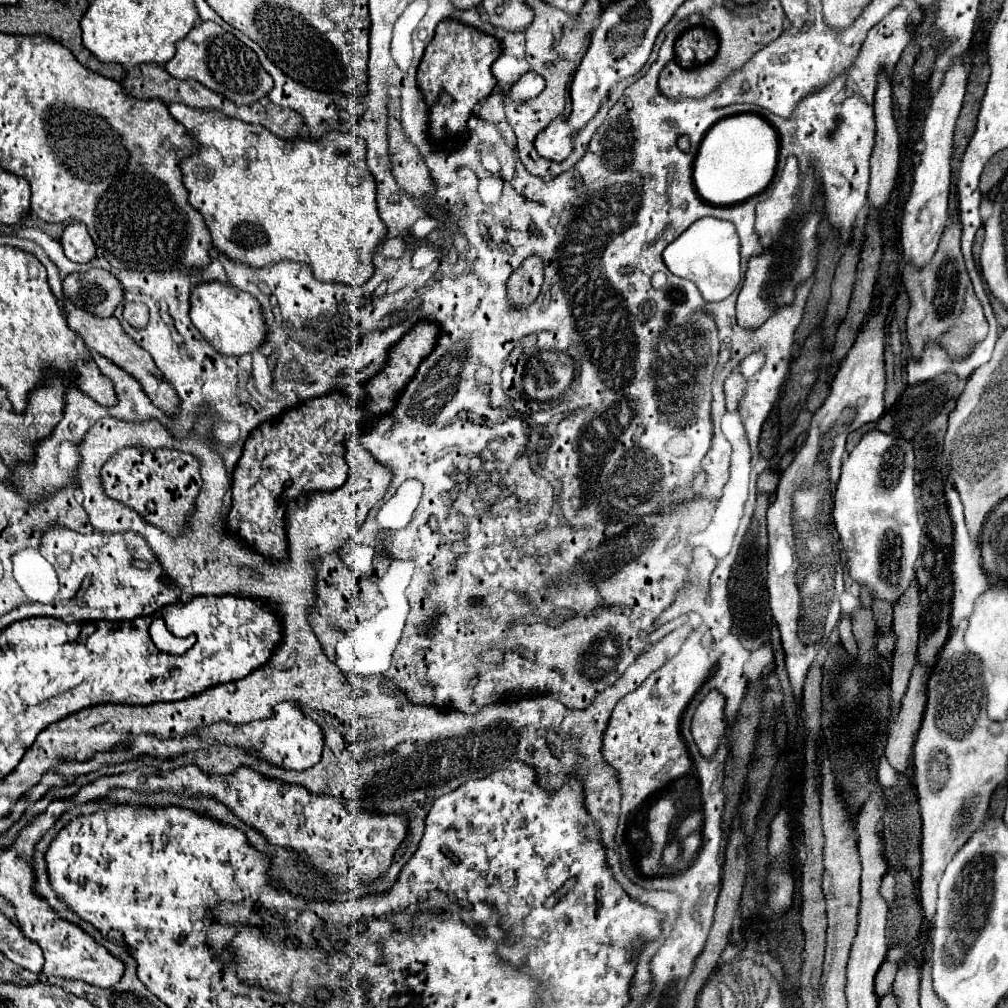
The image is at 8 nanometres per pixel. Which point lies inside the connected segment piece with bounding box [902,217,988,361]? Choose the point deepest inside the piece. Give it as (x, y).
(943, 308)

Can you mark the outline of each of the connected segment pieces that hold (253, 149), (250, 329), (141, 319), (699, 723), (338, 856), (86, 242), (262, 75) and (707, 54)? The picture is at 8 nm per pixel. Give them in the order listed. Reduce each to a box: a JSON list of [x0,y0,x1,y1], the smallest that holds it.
[[170,103,386,285],[190,281,266,355],[124,303,148,329],[692,691,724,757],[166,765,408,891],[60,223,94,263],[166,23,274,105],[674,27,718,69]]

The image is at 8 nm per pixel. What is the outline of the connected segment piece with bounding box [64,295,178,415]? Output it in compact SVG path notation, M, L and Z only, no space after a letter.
M64 295L64 315L68 319L68 325L70 329L74 329L86 343L88 349L92 351L98 351L100 355L108 357L112 363L116 363L120 369L124 369L126 373L130 373L132 377L136 377L142 385L142 389L148 393L148 397L162 409L166 411L168 415L172 415L176 411L176 405L178 405L178 395L174 393L174 389L170 389L168 381L162 377L162 373L158 373L158 367L154 365L152 357L142 351L142 347L134 345L134 341L124 333L120 321L116 317L106 317L106 319L100 319L80 307L76 307L72 301L68 301L68 297Z

